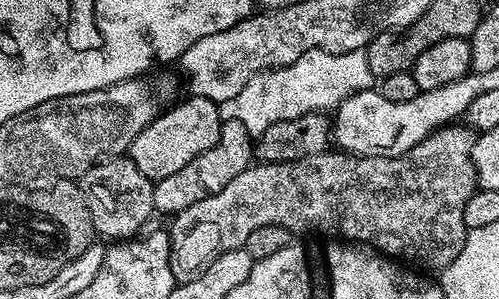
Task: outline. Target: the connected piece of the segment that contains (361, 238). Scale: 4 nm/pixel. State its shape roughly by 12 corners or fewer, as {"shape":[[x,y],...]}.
{"shape":[[466,125],[409,152],[260,161],[169,226],[176,283],[253,228],[442,272],[477,189]]}

